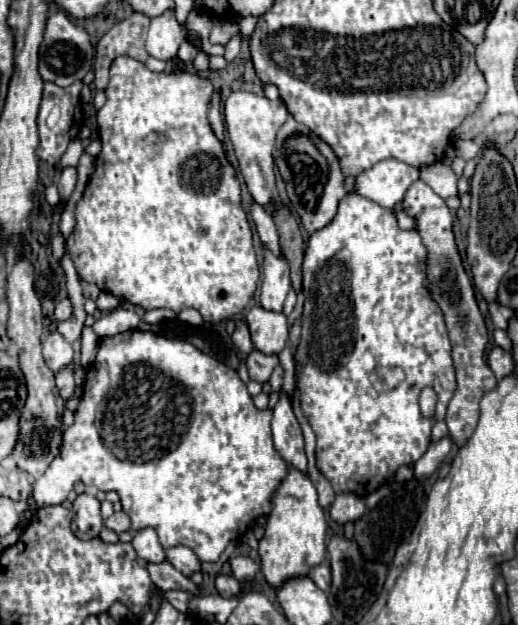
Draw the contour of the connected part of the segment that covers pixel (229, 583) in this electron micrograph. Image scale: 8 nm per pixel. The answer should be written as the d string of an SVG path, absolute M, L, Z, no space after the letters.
M219 574L219 576L215 578L215 588L217 588L217 592L219 592L223 598L231 598L231 596L235 596L235 594L241 590L241 584L239 584L235 578L231 578L231 576Z

